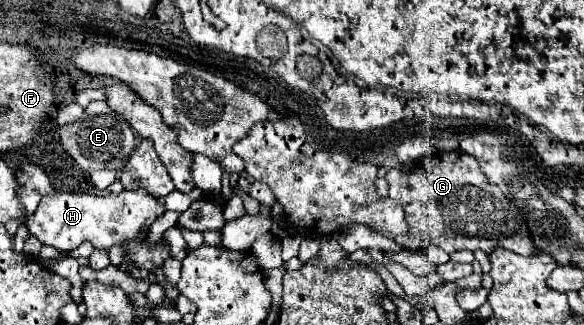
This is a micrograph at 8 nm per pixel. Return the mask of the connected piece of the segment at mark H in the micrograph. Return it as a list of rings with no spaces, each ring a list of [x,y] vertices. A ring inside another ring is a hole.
[[[146,190],[120,192],[120,194],[78,194],[78,192],[58,192],[46,194],[38,204],[36,212],[28,216],[26,228],[42,244],[52,246],[60,252],[70,252],[82,242],[90,242],[94,248],[110,248],[114,244],[124,246],[124,256],[136,266],[148,272],[154,272],[156,266],[162,266],[170,258],[170,248],[162,238],[154,248],[148,242],[150,224],[164,214],[164,206]],[[144,234],[144,238],[138,238]]]

